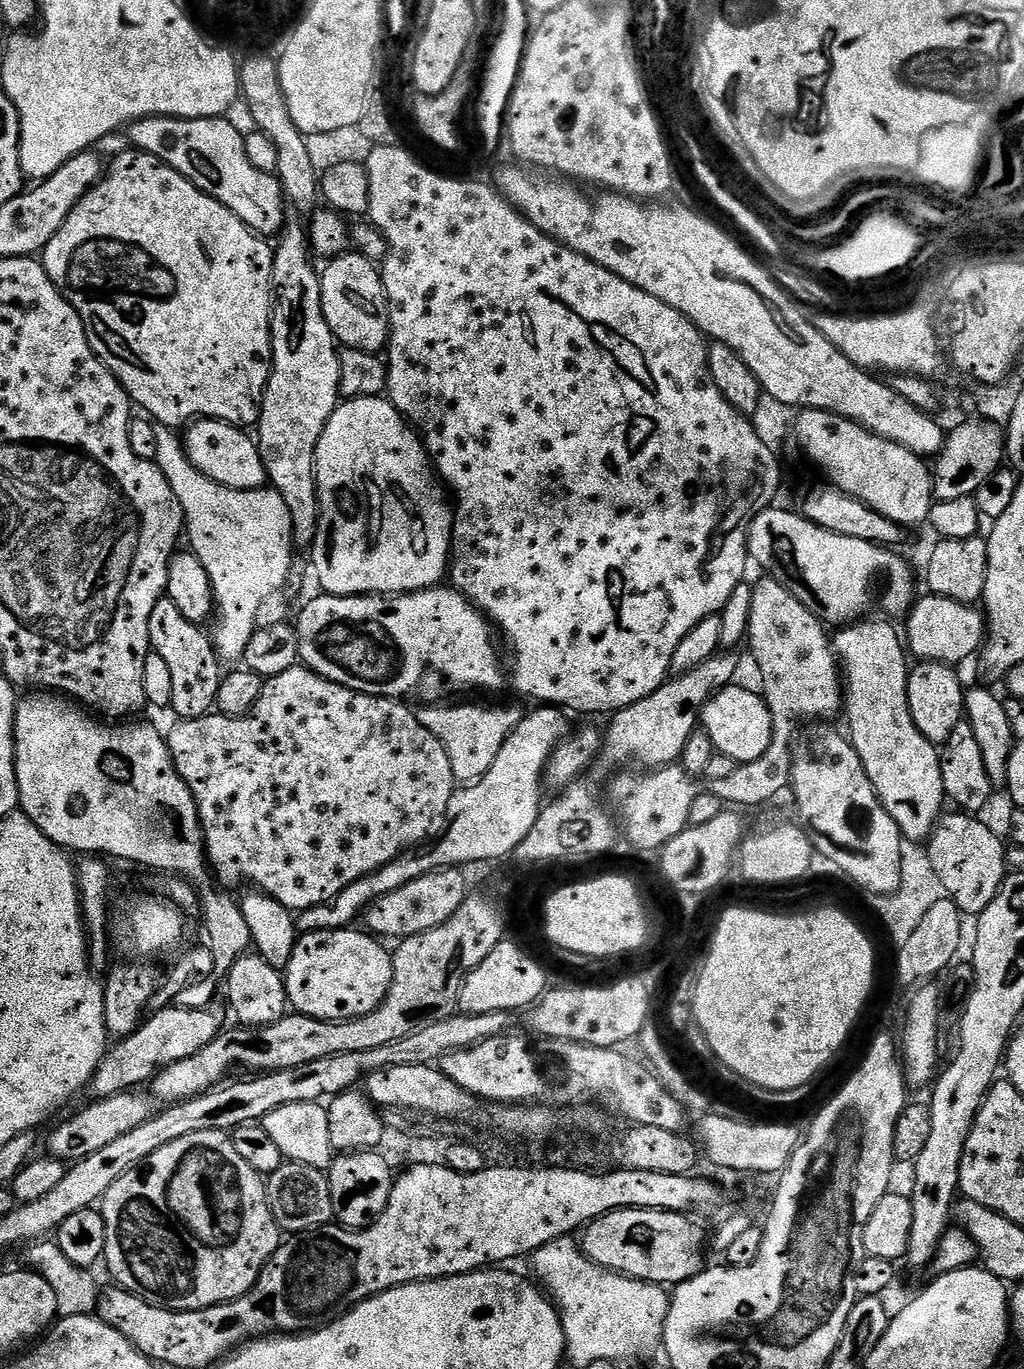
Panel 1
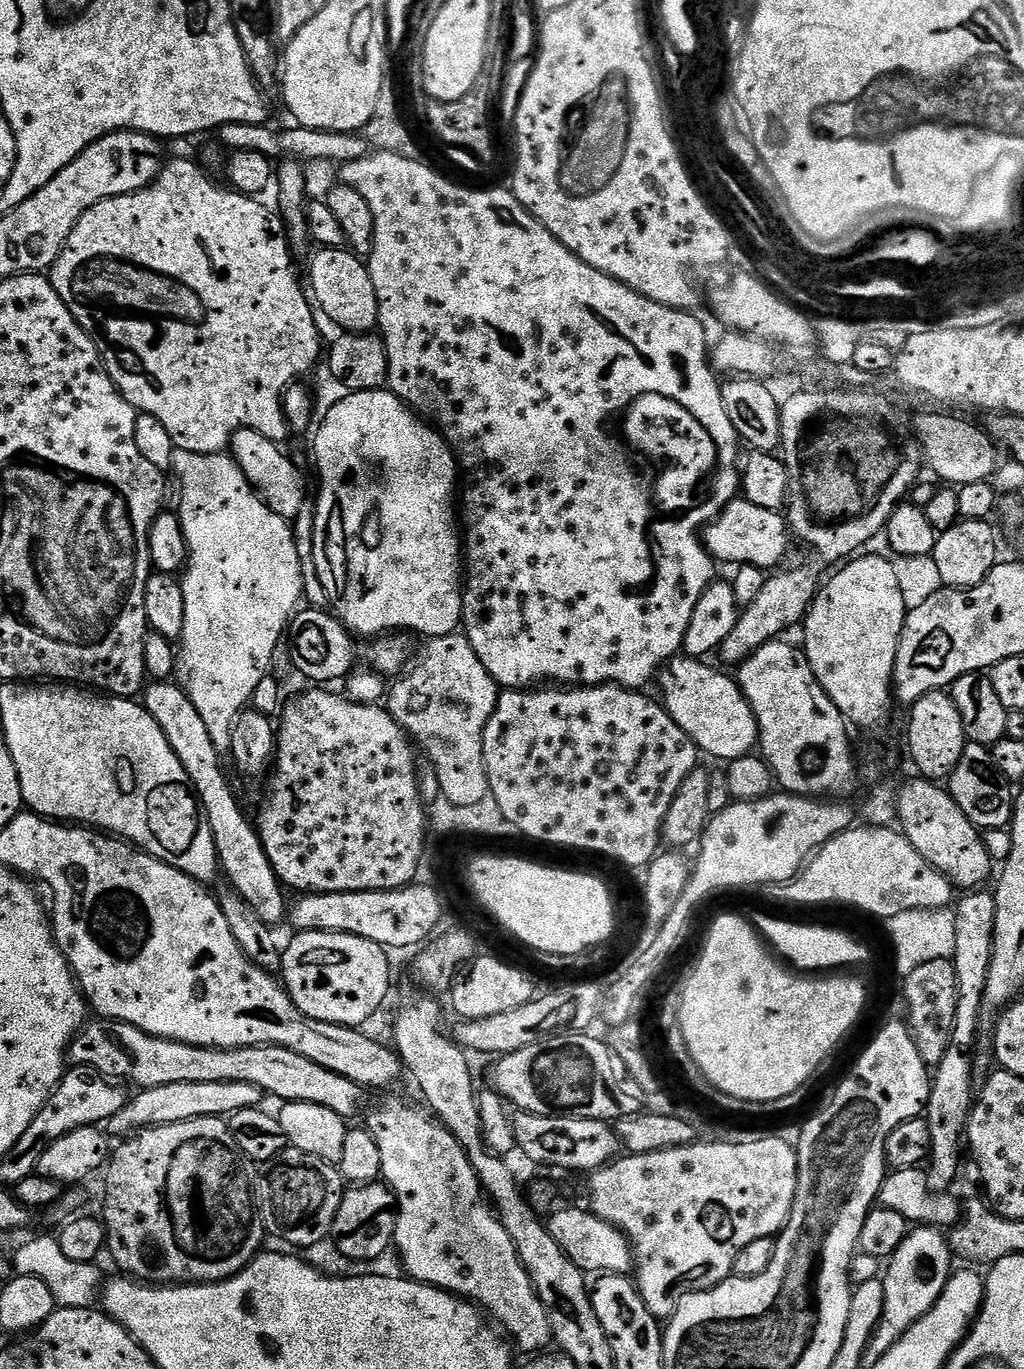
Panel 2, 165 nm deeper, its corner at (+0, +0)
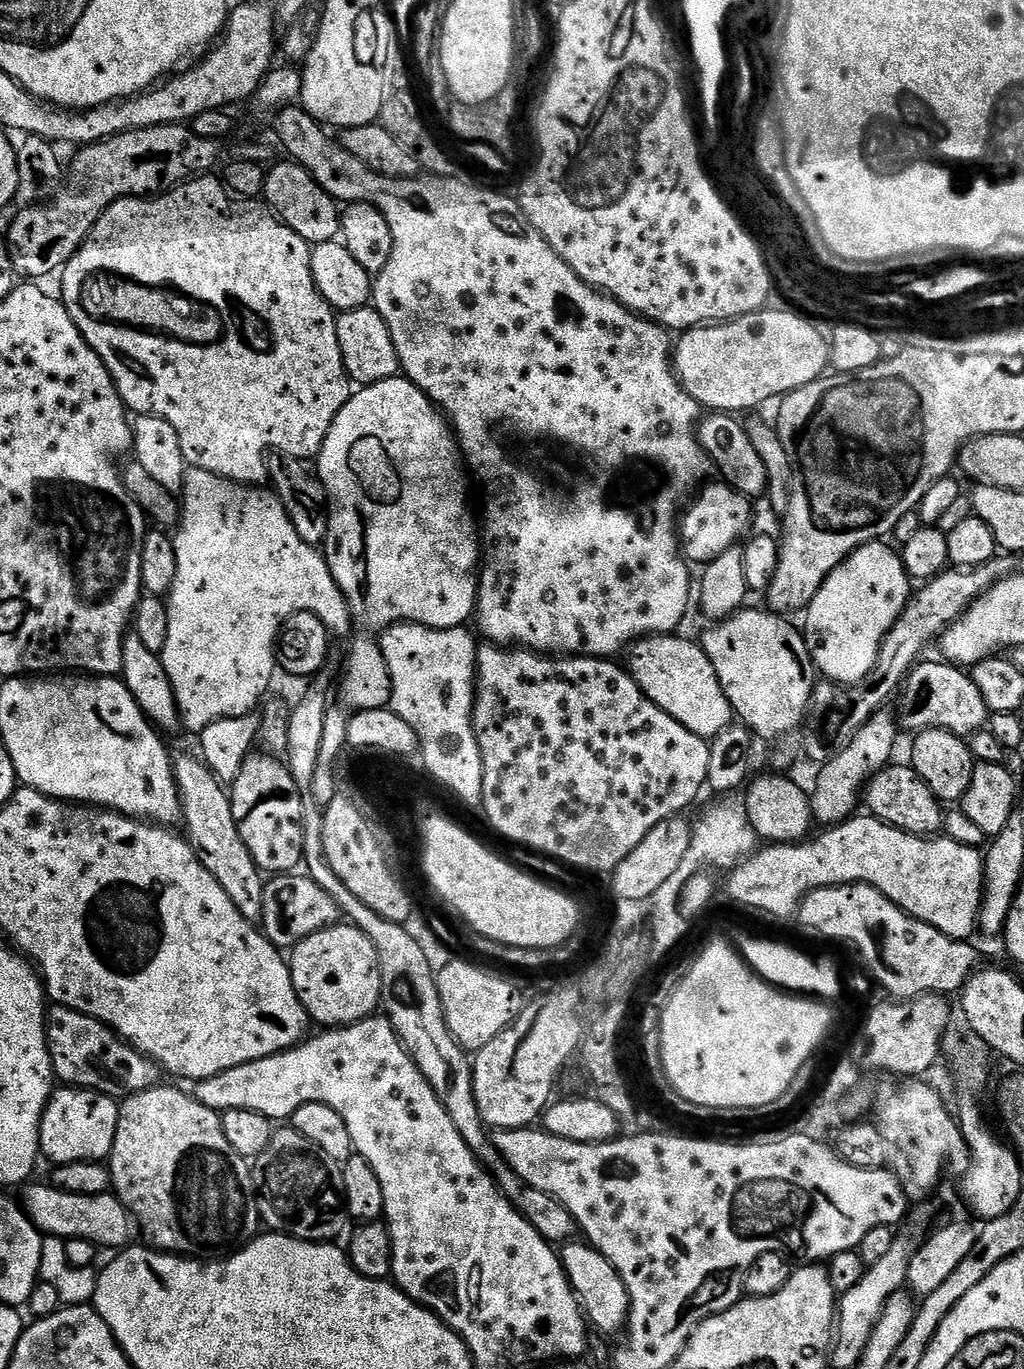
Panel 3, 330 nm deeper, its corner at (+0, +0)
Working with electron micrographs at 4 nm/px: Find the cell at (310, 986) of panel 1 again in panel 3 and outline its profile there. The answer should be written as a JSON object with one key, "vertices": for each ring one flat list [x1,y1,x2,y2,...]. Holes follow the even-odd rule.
{"vertices":[[347,922,323,928,295,945,290,952,290,967,302,1006,320,1026,343,1026,366,1020,381,1003,380,960,370,938]]}

